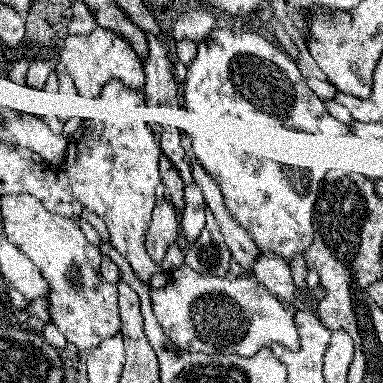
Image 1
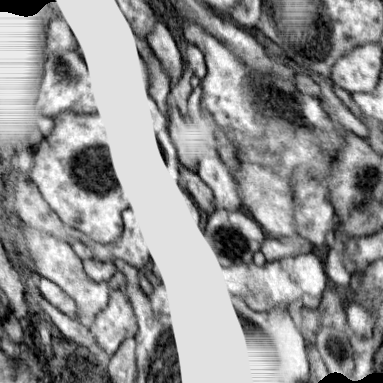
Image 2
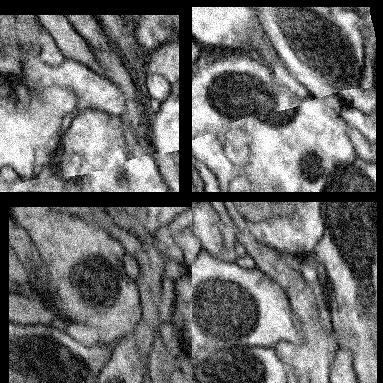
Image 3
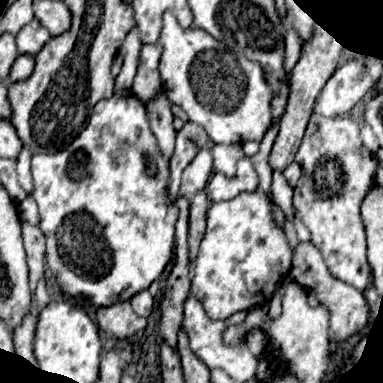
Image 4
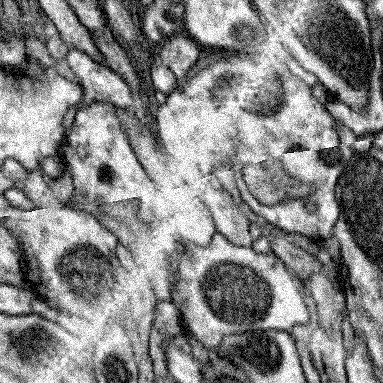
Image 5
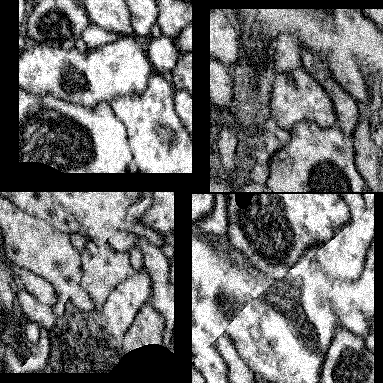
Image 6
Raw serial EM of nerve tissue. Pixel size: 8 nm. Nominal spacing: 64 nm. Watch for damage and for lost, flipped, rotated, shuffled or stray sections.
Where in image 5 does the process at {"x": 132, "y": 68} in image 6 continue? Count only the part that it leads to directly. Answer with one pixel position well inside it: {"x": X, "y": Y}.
{"x": 227, "y": 290}

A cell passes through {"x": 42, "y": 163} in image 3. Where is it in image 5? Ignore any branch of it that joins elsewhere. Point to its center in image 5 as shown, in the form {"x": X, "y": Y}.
{"x": 36, "y": 190}

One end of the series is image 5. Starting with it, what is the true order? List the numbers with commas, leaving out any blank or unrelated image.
5, 3, 4, 1, 6, 2

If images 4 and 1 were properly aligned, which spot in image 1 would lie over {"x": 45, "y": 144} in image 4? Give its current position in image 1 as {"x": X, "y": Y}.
{"x": 339, "y": 180}

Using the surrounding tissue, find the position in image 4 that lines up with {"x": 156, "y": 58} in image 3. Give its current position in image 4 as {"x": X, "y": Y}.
{"x": 130, "y": 329}

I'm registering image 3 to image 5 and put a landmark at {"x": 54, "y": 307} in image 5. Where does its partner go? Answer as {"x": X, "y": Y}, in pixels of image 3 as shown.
{"x": 62, "y": 317}

